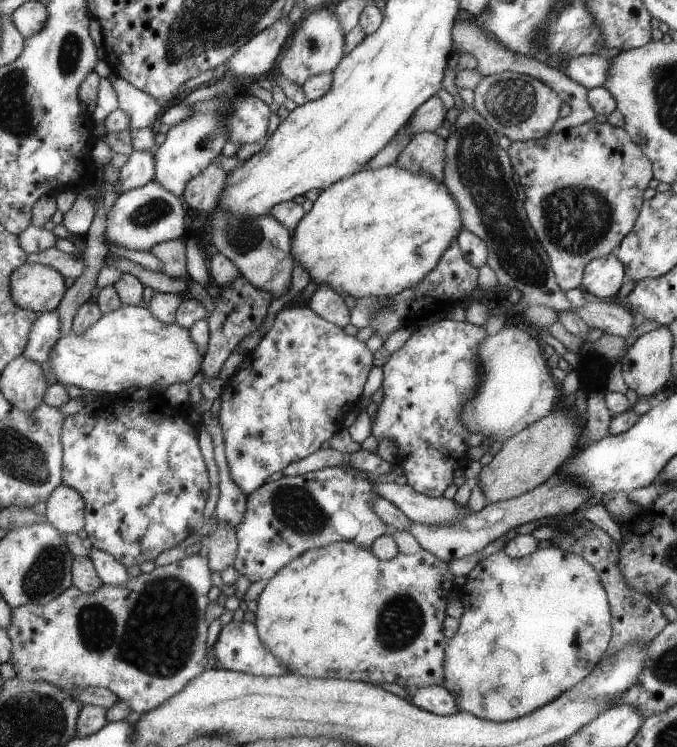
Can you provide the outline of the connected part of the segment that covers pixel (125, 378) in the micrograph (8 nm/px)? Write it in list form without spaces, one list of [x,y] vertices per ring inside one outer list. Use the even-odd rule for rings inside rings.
[[[121,305],[120,308],[103,314],[103,316],[88,330],[74,332],[70,330],[66,336],[60,339],[52,350],[48,352],[48,364],[50,364],[50,376],[56,378],[62,386],[76,386],[86,391],[91,390],[98,394],[118,395],[128,388],[139,386],[148,388],[151,395],[162,395],[164,390],[172,384],[189,382],[201,371],[202,356],[192,342],[191,331],[178,324],[164,324],[158,318],[150,314],[146,306]]]

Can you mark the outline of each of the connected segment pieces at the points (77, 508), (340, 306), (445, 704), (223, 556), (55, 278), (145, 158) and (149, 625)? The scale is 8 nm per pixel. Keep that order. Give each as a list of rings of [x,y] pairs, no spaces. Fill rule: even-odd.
[[[58,486],[46,501],[44,520],[62,534],[79,533],[86,526],[86,504],[78,491]]]
[[[320,284],[313,293],[307,307],[315,314],[340,328],[345,328],[350,324],[351,312],[346,306],[344,297],[334,292],[332,286]]]
[[[420,686],[415,690],[408,690],[408,694],[412,697],[408,702],[418,706],[420,710],[443,716],[459,713],[455,696],[443,686]]]
[[[218,525],[206,540],[210,548],[209,558],[212,571],[221,573],[228,566],[234,565],[234,556],[238,549],[236,529]]]
[[[24,264],[12,276],[14,300],[27,310],[54,311],[67,293],[65,278],[52,266]]]
[[[133,150],[124,167],[120,169],[118,192],[142,188],[155,178],[155,155],[153,152]]]
[[[198,553],[154,568],[150,574],[130,578],[126,586],[103,583],[94,594],[88,595],[73,585],[48,604],[17,607],[9,630],[15,647],[12,663],[18,668],[17,677],[48,682],[70,693],[76,688],[106,688],[139,715],[163,705],[206,671],[206,594],[212,588],[210,574],[208,560]]]

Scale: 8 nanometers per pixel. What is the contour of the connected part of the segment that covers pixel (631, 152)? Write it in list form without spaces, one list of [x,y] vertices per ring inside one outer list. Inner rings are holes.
[[[595,119],[588,120],[576,128],[569,128],[558,134],[549,133],[547,137],[540,138],[539,140],[528,141],[512,141],[512,144],[508,146],[508,155],[511,159],[513,170],[518,173],[521,178],[521,183],[524,186],[526,192],[526,198],[523,202],[529,224],[534,228],[535,234],[542,244],[544,251],[548,254],[551,261],[551,268],[555,273],[556,283],[562,291],[568,291],[570,289],[578,289],[583,281],[583,274],[586,272],[586,267],[596,258],[600,256],[606,256],[606,254],[613,253],[619,248],[624,238],[631,233],[634,229],[636,218],[642,204],[644,204],[644,190],[648,187],[648,182],[652,180],[652,162],[644,155],[644,150],[631,138],[631,135],[624,128],[615,128],[608,122],[600,124]]]

